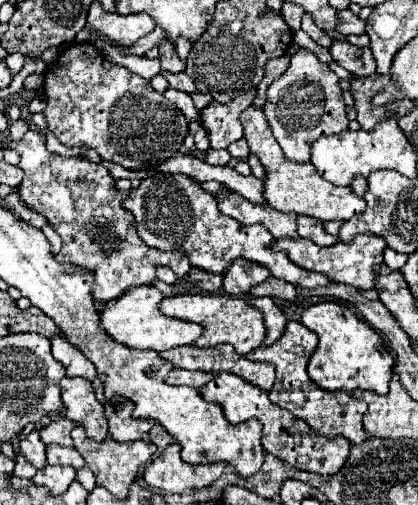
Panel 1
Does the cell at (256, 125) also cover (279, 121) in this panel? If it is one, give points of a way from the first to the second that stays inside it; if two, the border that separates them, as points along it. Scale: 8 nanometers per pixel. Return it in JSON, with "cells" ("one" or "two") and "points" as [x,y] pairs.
{"cells":"two","points":[[263,109],[272,133],[278,145],[282,148],[284,155],[294,163],[310,162]]}

